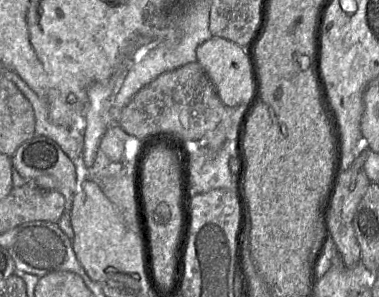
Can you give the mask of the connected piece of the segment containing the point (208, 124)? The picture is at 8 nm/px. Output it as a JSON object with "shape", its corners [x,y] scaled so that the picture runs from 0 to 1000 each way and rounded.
{"shape":[[[515,209],[433,246],[375,296],[325,370],[314,418],[338,455],[369,471],[414,441],[449,441],[493,481],[522,481],[573,428],[594,370],[565,286]]]}

